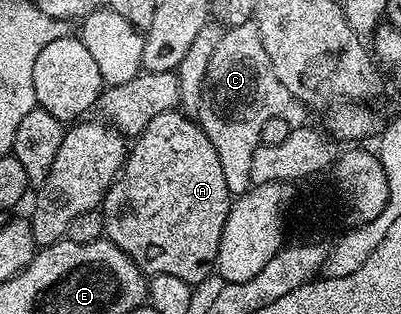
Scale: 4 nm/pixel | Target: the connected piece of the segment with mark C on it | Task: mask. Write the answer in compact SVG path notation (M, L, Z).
M256 22L228 27L223 40L219 40L219 48L215 48L215 56L211 56L201 109L195 118L207 140L215 144L215 152L219 152L219 164L223 167L230 195L240 196L250 189L253 182L251 159L261 145L263 124L282 117L289 105L289 93L279 84L279 76L275 76L271 56L267 56L267 48L263 48L263 36Z

